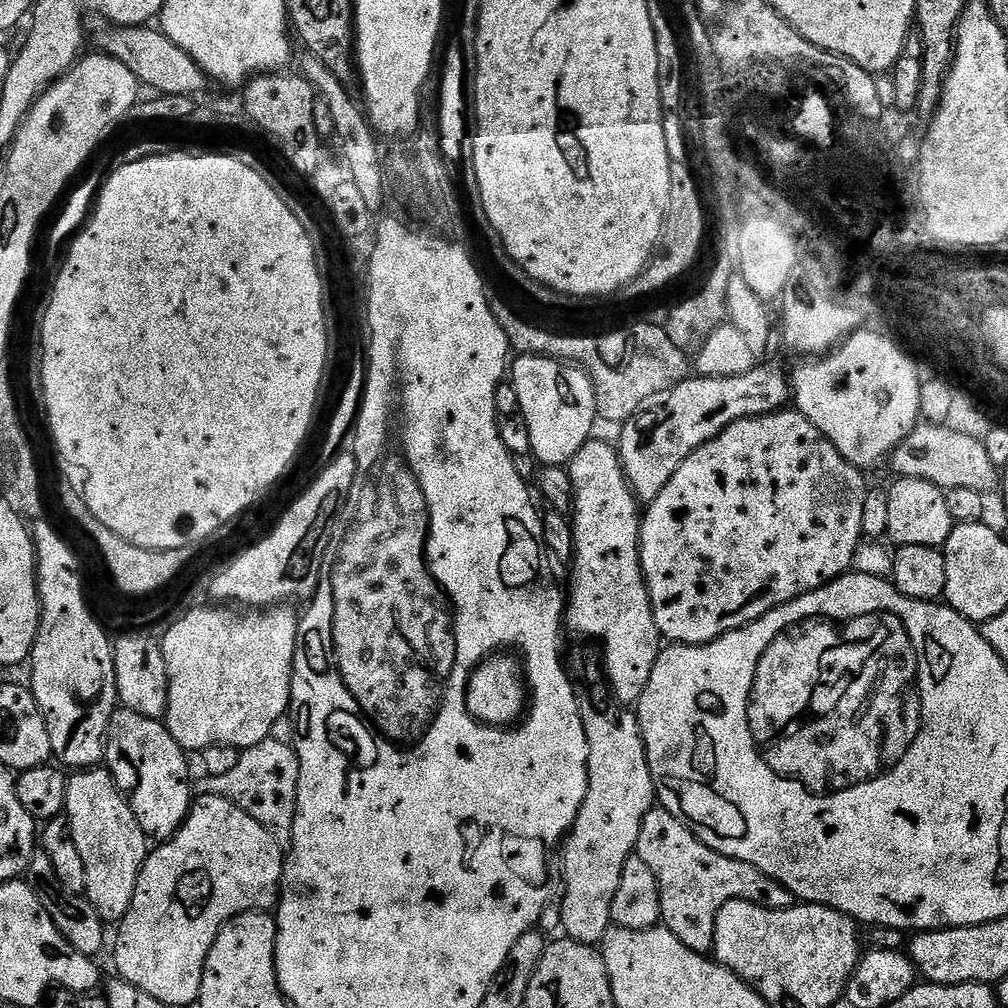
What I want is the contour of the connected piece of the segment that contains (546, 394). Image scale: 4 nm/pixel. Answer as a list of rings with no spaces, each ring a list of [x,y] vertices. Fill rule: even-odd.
[[[520,354],[511,361],[510,383],[518,394],[518,402],[522,406],[522,414],[526,418],[526,426],[530,430],[532,456],[544,466],[567,465],[593,435],[592,427],[598,424],[596,395],[588,373],[575,364],[569,364],[562,360],[551,360],[548,356]]]

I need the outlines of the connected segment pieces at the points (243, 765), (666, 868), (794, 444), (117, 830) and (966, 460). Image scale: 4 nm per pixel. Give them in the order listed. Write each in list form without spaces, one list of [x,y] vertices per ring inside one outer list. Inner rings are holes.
[[[266,739],[257,746],[243,749],[237,765],[229,773],[222,775],[202,776],[202,779],[193,781],[193,793],[196,796],[218,796],[235,802],[240,809],[246,810],[252,818],[267,830],[280,847],[289,847],[293,838],[293,824],[296,817],[298,774],[301,773],[300,759],[292,744],[281,744],[272,739]]]
[[[653,806],[646,818],[642,818],[635,855],[640,856],[642,862],[654,870],[654,878],[658,878],[663,927],[669,928],[682,946],[701,954],[713,951],[716,915],[726,902],[745,900],[763,908],[790,908],[794,904],[786,886],[774,882],[774,878],[762,874],[762,870],[746,862],[718,854],[703,844],[681,820],[674,818],[674,814],[659,806]]]
[[[781,410],[772,412],[769,416],[752,416],[748,420],[739,420],[730,425],[726,430],[719,432],[717,436],[710,442],[703,444],[701,448],[694,450],[688,455],[686,462],[682,462],[682,466],[678,466],[674,478],[670,478],[670,482],[666,482],[663,490],[647,505],[646,511],[643,513],[640,521],[640,565],[642,566],[644,581],[648,587],[652,617],[656,623],[656,628],[660,631],[661,637],[672,644],[709,644],[710,641],[716,640],[722,634],[733,632],[750,622],[754,622],[758,618],[762,618],[762,614],[766,614],[771,608],[776,608],[779,604],[790,602],[807,592],[818,590],[823,584],[828,584],[831,580],[837,580],[838,577],[845,575],[852,567],[852,559],[855,556],[856,548],[861,545],[862,537],[864,536],[864,531],[862,530],[862,506],[864,505],[864,494],[866,491],[864,476],[865,473],[861,469],[855,468],[853,464],[846,462],[846,458],[842,458],[842,454],[838,454],[835,446],[820,433],[818,426],[814,426],[814,422],[810,422],[801,412],[795,410]]]
[[[107,767],[76,770],[68,776],[66,819],[86,870],[83,895],[98,910],[105,925],[119,925],[130,910],[130,902],[134,902],[138,874],[148,857],[150,841],[138,826],[138,818],[134,818],[129,797],[120,791]]]
[[[927,422],[917,423],[915,430],[911,432],[911,434],[909,434],[908,437],[906,437],[895,450],[892,451],[890,457],[890,465],[891,464],[893,470],[897,472],[895,474],[897,477],[905,480],[925,480],[926,482],[930,482],[934,486],[938,486],[939,488],[945,490],[949,488],[957,488],[958,490],[978,490],[979,492],[988,494],[991,493],[991,488],[995,489],[998,484],[998,470],[994,464],[990,462],[989,455],[986,454],[986,446],[984,445],[983,440],[979,440],[978,438],[970,438],[969,435],[958,433],[957,431],[948,428],[944,424],[929,424]]]

